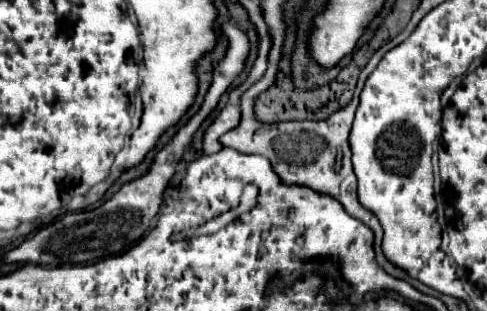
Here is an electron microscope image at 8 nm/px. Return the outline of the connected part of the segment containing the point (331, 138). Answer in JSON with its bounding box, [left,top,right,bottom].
[220,65,368,217]

